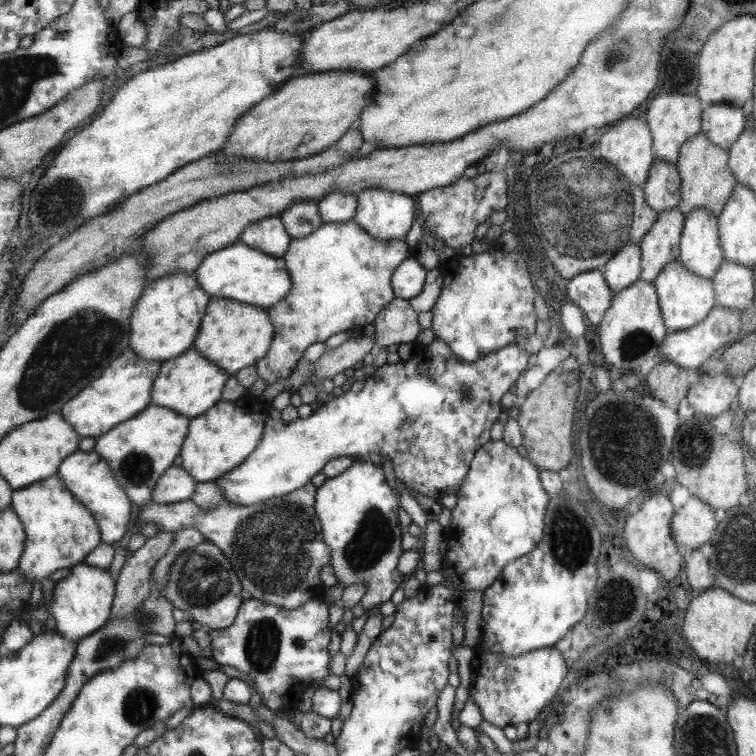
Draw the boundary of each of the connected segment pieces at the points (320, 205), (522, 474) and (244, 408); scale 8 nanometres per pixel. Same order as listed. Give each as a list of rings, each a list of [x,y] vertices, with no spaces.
[[[333,190],[317,200],[318,216],[322,223],[352,221],[356,212],[356,194]]]
[[[501,439],[491,440],[483,443],[481,448],[475,451],[474,458],[470,462],[470,468],[467,471],[466,478],[463,479],[459,490],[455,493],[456,504],[450,510],[451,522],[447,527],[443,528],[443,534],[445,540],[443,542],[443,566],[441,567],[441,574],[444,582],[448,583],[448,586],[456,592],[465,592],[465,590],[479,590],[482,592],[485,588],[489,588],[498,577],[502,574],[503,568],[513,562],[515,559],[519,559],[519,556],[527,555],[527,552],[531,552],[533,548],[538,544],[539,540],[542,539],[543,534],[543,518],[546,514],[547,502],[549,502],[549,495],[545,494],[545,489],[542,486],[541,480],[537,478],[537,470],[535,465],[531,464],[528,458],[521,458],[515,447],[507,446]]]
[[[246,393],[236,401],[219,400],[201,416],[189,420],[189,431],[179,451],[181,468],[196,482],[214,481],[238,467],[261,442],[268,405]]]

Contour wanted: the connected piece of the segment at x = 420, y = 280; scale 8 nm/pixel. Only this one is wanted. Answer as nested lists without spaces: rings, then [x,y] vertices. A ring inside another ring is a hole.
[[[411,256],[395,267],[390,286],[395,297],[408,301],[421,293],[425,278],[426,270]]]

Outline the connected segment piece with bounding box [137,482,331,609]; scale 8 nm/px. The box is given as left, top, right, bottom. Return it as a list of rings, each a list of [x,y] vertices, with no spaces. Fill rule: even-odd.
[[[310,482],[285,496],[277,496],[270,500],[263,500],[257,504],[241,506],[223,502],[211,510],[199,510],[191,499],[169,504],[151,503],[150,506],[139,510],[141,524],[153,524],[158,532],[178,532],[183,528],[195,528],[211,544],[222,550],[230,561],[234,572],[242,581],[243,589],[255,600],[265,601],[267,604],[279,605],[284,609],[293,609],[303,606],[303,603],[319,596],[321,580],[319,569],[331,562],[331,548],[321,540],[321,524],[315,514],[315,493],[317,488]]]

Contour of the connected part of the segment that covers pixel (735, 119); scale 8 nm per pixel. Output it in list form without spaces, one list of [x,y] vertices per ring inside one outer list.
[[[711,104],[702,112],[702,130],[710,144],[723,151],[735,144],[745,128],[745,116],[737,106]]]

